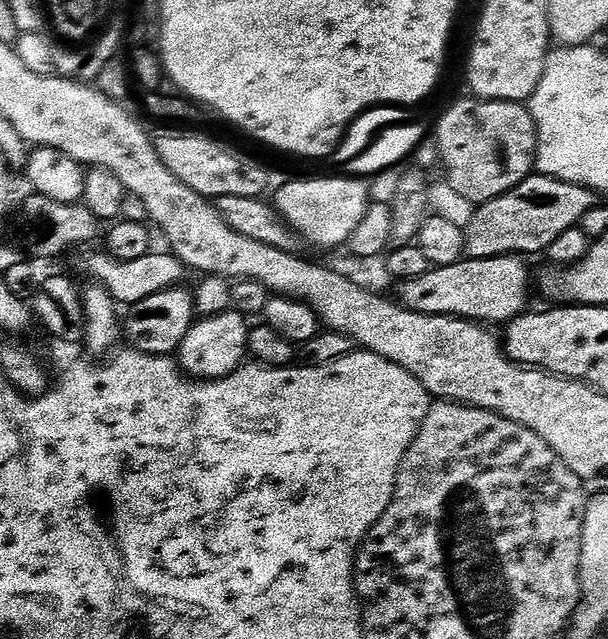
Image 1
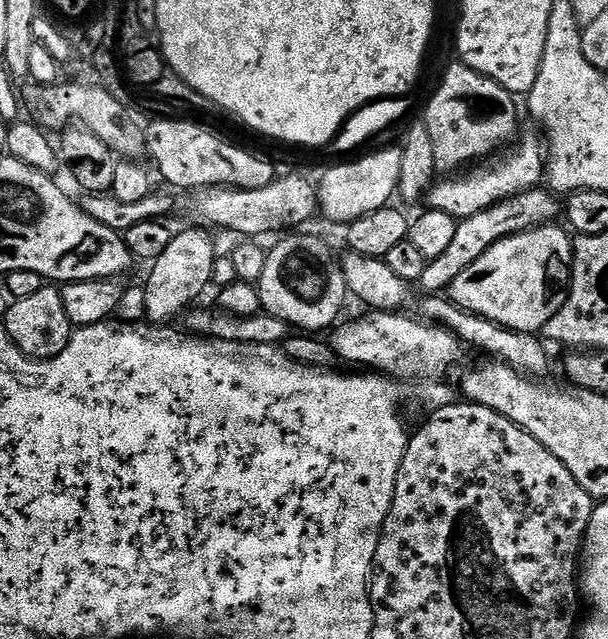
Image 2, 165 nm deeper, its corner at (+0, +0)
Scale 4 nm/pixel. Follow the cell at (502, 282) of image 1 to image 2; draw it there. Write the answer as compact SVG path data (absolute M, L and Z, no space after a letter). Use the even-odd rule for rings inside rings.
M555 223L543 224L540 228L531 228L529 232L519 232L510 238L502 238L478 258L478 262L470 262L454 282L446 290L446 295L453 304L470 314L478 314L482 318L490 318L503 328L515 332L543 333L546 322L558 314L568 294L568 286L572 282L570 261L572 258L573 237L563 227L556 228Z

